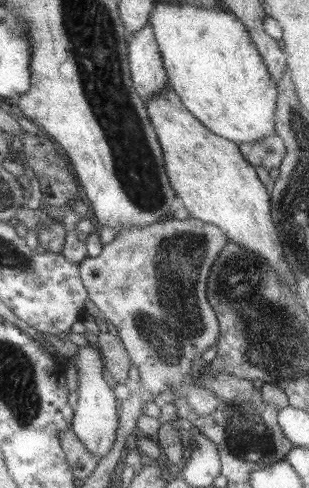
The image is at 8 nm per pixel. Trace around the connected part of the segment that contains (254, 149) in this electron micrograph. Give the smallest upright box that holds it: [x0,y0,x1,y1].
[237,134,285,170]

